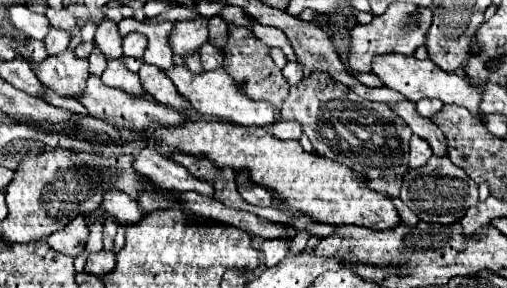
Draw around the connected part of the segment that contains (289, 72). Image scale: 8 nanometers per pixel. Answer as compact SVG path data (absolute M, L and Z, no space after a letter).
M287 61L287 65L283 67L283 75L289 81L289 85L297 85L303 79L303 67L299 63Z

